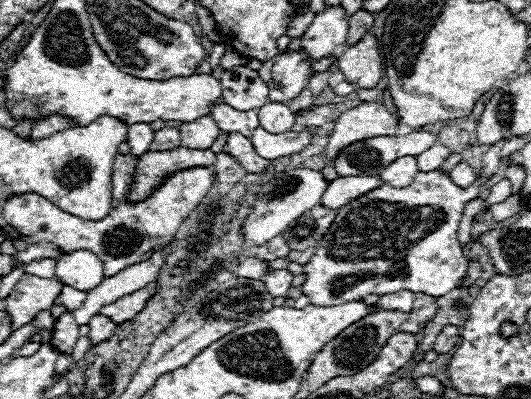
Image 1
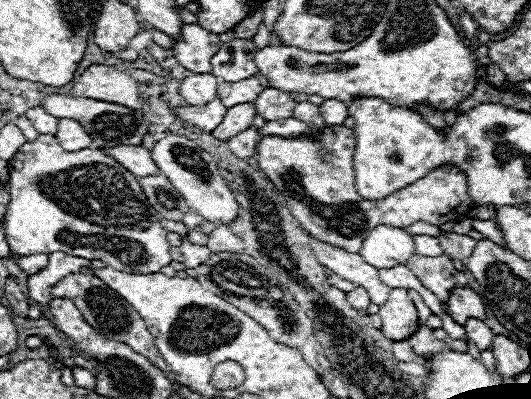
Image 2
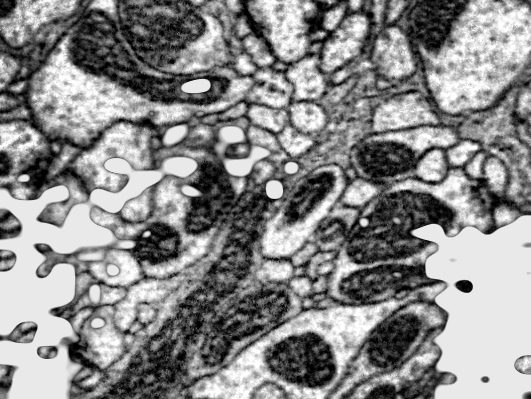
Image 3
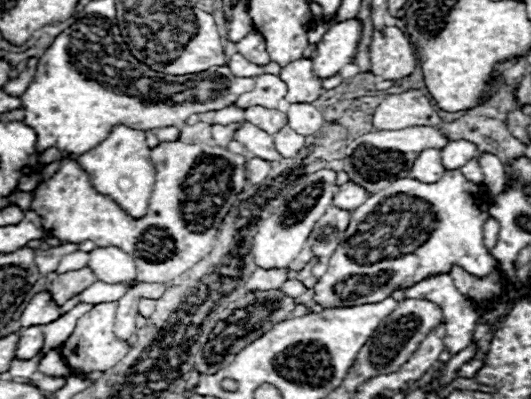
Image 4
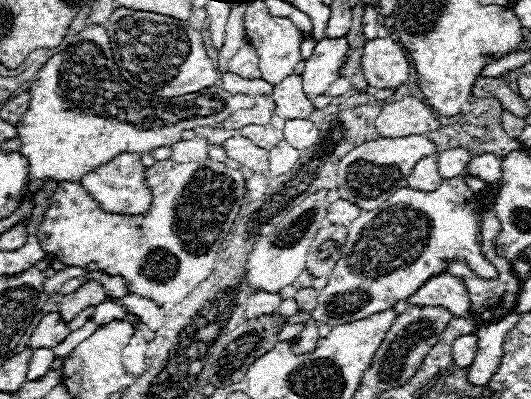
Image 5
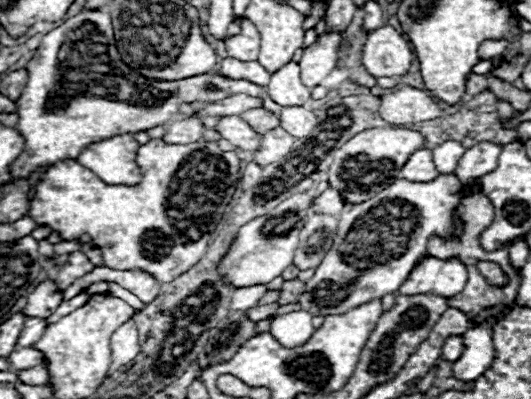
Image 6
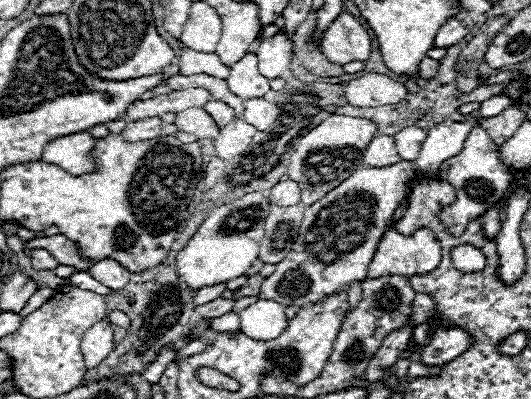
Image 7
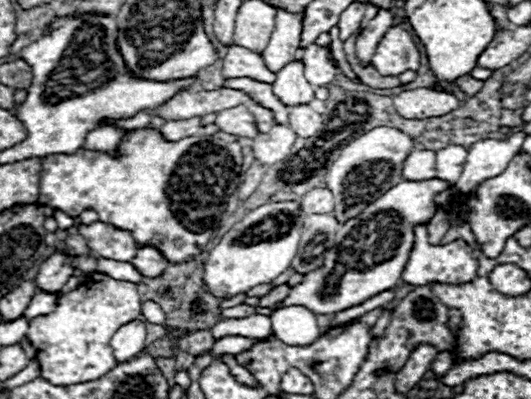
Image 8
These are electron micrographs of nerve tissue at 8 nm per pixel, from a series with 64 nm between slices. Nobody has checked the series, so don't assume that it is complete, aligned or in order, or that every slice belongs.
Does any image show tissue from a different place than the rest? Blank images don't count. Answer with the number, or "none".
none

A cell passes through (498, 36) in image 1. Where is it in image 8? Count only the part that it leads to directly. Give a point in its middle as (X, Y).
(454, 22)

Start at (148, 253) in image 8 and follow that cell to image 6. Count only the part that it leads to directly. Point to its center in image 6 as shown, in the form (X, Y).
(140, 283)

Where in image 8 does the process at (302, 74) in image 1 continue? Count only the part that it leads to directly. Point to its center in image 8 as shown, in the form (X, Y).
(291, 88)

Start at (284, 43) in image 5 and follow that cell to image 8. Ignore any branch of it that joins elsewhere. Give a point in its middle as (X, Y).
(287, 37)

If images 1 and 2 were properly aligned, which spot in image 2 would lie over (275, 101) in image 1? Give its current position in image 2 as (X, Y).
(197, 70)

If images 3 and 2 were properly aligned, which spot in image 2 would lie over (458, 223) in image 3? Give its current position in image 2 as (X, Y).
(48, 192)

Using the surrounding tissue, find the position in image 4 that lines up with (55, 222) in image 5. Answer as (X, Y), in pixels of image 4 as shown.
(52, 196)

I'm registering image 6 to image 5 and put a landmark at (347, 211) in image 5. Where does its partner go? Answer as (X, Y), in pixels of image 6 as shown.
(344, 199)

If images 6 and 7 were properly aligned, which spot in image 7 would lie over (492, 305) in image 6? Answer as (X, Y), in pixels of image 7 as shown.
(463, 288)

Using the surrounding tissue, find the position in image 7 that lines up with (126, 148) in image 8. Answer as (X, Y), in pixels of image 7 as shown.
(81, 156)

